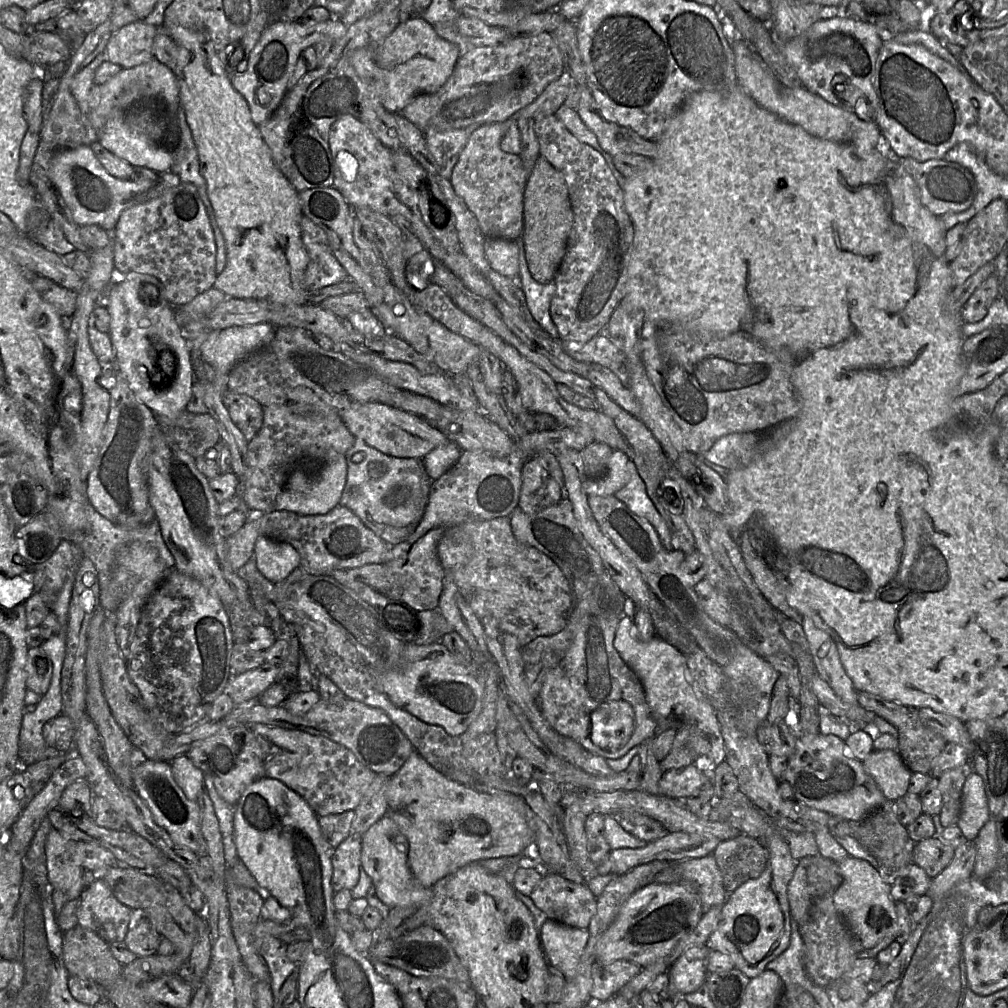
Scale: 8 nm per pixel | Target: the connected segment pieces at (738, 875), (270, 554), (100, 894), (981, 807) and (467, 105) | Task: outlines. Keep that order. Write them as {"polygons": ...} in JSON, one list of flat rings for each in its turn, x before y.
{"polygons":[[[746,835,721,842,714,851,727,896,765,870,770,857,763,841]],[[259,536,254,546,257,569,270,582,277,583,300,566,298,552,288,543]],[[102,876,84,889,77,917,80,927,96,933,108,944,124,942,134,920,133,911,114,896]],[[973,772,966,778,962,788,961,810,956,826,967,841,974,842,989,819,983,781,976,772]],[[550,33,513,37,507,43,492,47,467,47,453,72,435,93,415,96,400,113,425,136,432,133,472,133,485,125,504,122,533,103,544,89,564,72,562,53]]]}

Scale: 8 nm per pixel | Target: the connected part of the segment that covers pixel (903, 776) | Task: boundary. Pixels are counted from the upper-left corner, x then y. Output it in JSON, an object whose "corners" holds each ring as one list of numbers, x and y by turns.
{"corners":[[872,750,862,764,877,783,885,800,896,802,907,793,912,773,897,751]]}

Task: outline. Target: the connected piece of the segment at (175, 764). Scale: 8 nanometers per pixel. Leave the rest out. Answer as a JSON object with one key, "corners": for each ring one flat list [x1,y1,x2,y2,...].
{"corners":[[186,755,173,758,170,762,172,774,186,797,199,801,204,788,204,773]]}

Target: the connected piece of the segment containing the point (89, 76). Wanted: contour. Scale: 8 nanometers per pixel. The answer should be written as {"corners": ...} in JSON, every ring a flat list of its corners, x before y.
{"corners":[[103,53,97,55,74,75,70,85,70,91,80,109,82,124,88,133,90,143,91,141,97,141,95,131,89,121,90,93,95,85,95,71,104,60]]}

